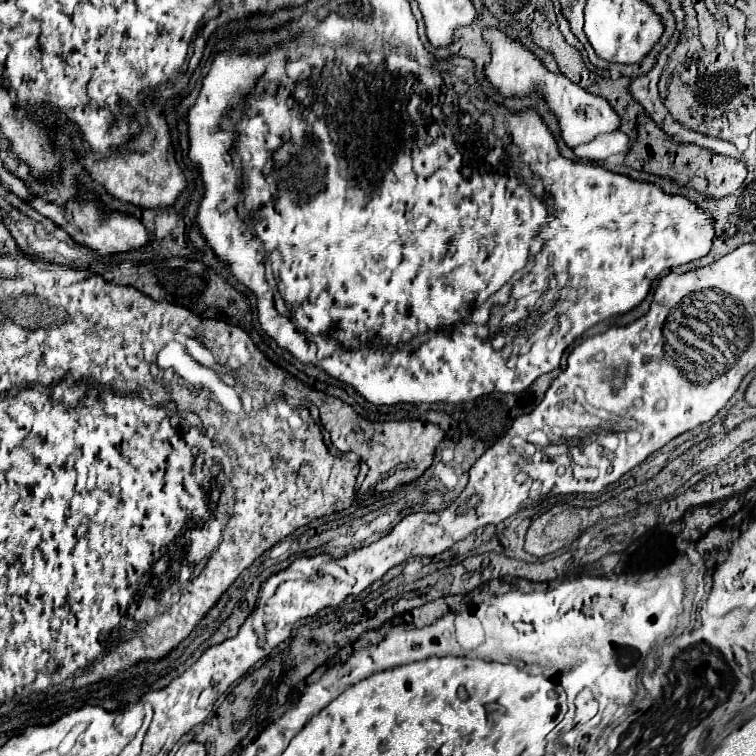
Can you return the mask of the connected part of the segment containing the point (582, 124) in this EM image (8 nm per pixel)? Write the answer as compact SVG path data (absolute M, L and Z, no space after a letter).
M498 28L484 29L482 37L491 47L491 62L486 68L488 82L505 98L524 96L531 92L541 93L542 98L548 102L550 110L558 116L562 138L570 148L576 148L602 134L618 130L620 124L618 114L610 108L610 104L604 98L586 92L578 84L566 80L566 76L562 74L548 72L544 62L534 52L530 52L520 40L506 36Z

